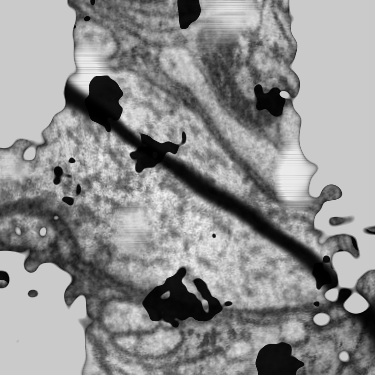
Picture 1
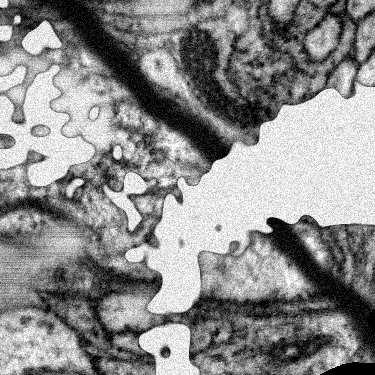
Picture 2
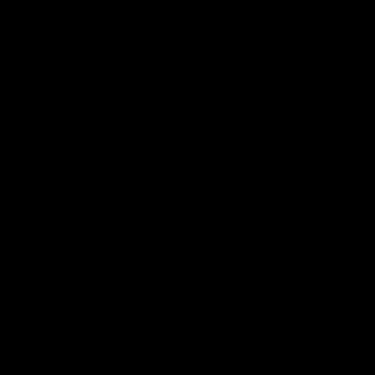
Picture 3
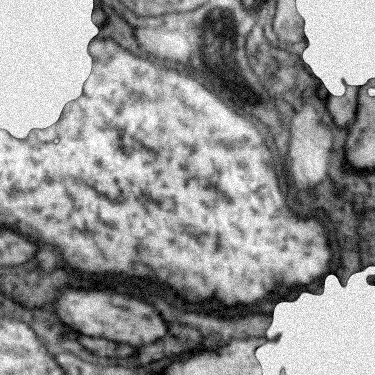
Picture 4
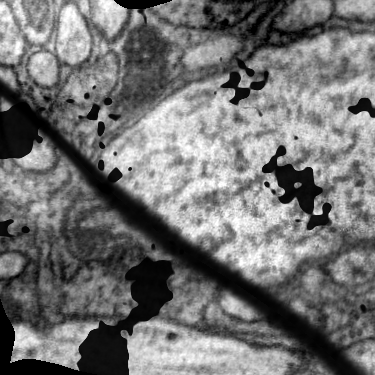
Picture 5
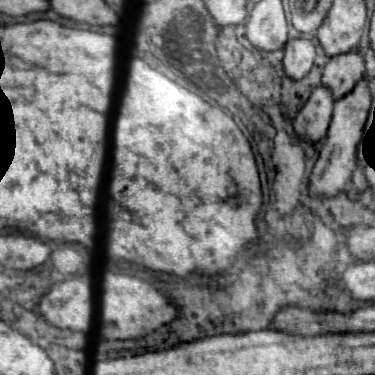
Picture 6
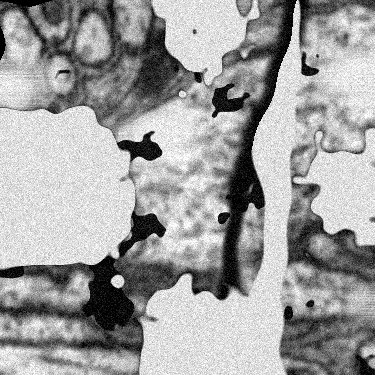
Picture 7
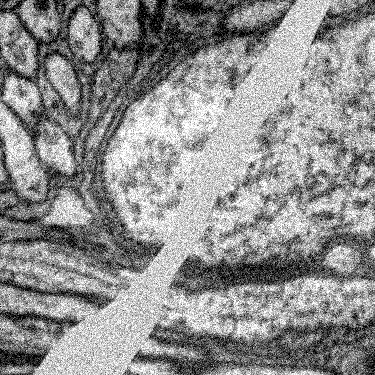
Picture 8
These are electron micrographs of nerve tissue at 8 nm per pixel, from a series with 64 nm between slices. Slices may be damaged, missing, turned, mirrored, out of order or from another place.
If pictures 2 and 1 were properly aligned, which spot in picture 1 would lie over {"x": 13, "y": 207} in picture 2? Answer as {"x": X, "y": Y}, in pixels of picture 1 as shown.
{"x": 4, "y": 211}

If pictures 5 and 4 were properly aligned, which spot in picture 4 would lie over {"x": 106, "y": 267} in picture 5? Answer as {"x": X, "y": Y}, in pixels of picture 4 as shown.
{"x": 288, "y": 290}

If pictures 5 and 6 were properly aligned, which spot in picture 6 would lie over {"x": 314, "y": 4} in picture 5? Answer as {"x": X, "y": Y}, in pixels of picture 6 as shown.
{"x": 81, "y": 2}

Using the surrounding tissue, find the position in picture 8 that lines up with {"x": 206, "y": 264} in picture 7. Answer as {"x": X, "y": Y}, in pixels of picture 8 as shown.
{"x": 217, "y": 269}

